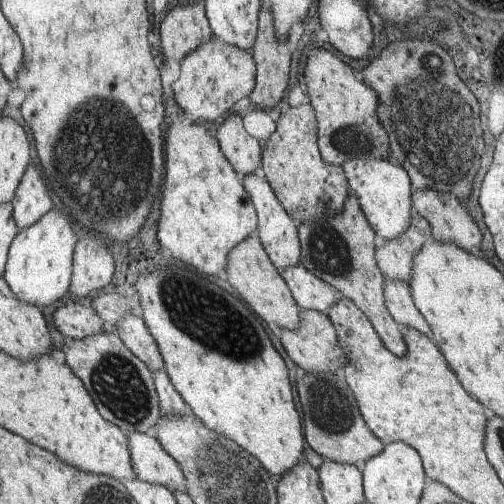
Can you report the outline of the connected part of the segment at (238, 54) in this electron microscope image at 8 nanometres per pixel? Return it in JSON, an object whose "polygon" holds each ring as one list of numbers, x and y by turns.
{"polygon":[[214,38,209,44,197,48,181,64,180,78,172,85,174,96,178,109,193,115,193,122,199,127,215,129,222,125,229,118,228,114,233,114,233,106,255,91,257,70,253,50,223,44]]}

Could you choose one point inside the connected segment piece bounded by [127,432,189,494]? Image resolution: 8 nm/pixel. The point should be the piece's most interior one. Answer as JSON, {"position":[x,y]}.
{"position":[151,462]}

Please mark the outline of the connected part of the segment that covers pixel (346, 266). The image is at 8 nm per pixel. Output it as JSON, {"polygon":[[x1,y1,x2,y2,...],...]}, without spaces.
{"polygon":[[351,192,341,216,321,222,305,223,299,227,299,235,302,241,302,265,321,280,325,280,327,284,337,288,342,297,353,300,369,318,382,344,394,356,401,357,406,354,402,329,385,306,385,277,378,269,377,258,373,258,373,248,375,248,373,240,376,235,371,230,370,221,363,213,358,197]]}

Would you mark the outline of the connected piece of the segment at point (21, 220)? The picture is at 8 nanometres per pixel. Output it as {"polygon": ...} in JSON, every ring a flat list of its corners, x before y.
{"polygon":[[31,164,27,174,23,176,21,186,12,202,19,230,31,228,55,206,51,190,47,186,48,182,43,180,43,176,44,172,41,172,35,164]]}

